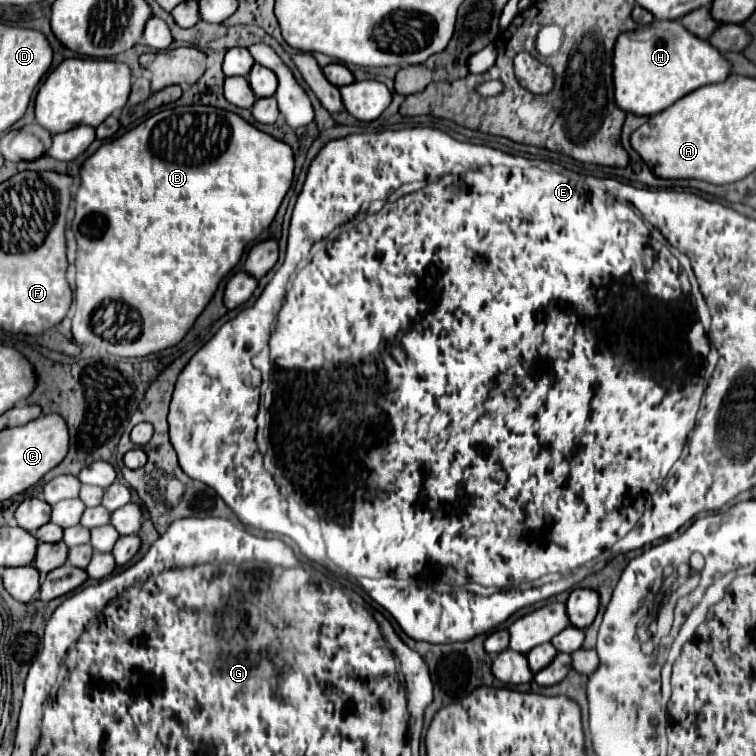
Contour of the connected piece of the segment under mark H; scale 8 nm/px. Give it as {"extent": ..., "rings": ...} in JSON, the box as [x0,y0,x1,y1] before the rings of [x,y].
{"extent":[614,21,732,115],"rings":[[[654,21],[652,25],[638,27],[636,31],[622,33],[618,37],[618,43],[614,47],[614,97],[616,105],[622,111],[634,113],[634,115],[656,115],[682,99],[684,95],[696,91],[698,87],[722,83],[730,75],[732,63],[708,41],[698,39],[692,35],[686,27],[682,27],[682,21]]]}

